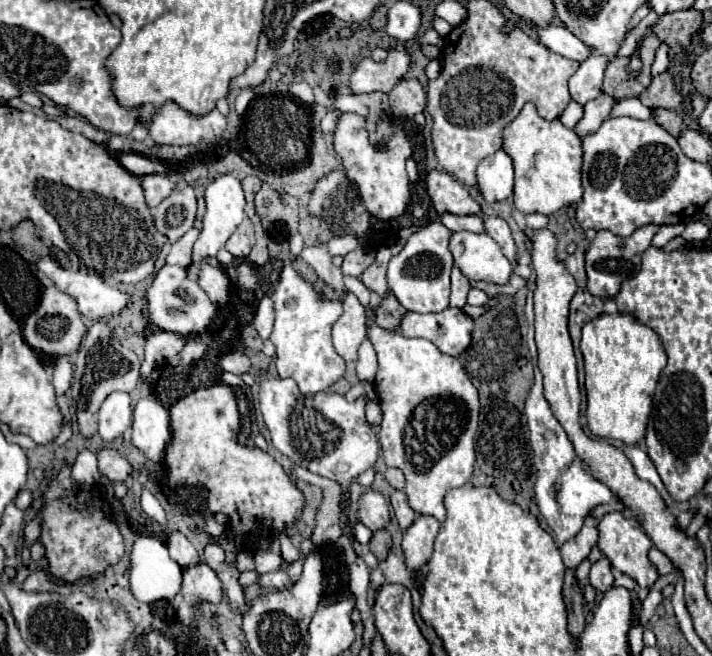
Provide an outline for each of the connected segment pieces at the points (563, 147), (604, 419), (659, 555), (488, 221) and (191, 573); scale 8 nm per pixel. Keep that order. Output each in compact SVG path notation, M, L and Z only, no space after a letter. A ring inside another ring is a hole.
M526 103L522 113L504 129L504 151L514 159L514 205L522 213L552 215L566 205L582 201L582 139L566 125L540 119L536 107Z
M600 315L584 325L580 349L586 367L586 417L590 433L618 439L624 445L638 445L646 435L658 375L666 365L666 353L658 335L632 315Z
M656 547L650 551L650 561L656 565L656 569L658 569L660 575L668 575L668 573L672 573L672 569L674 569L672 561L670 561L660 549L656 549Z
M484 217L484 225L486 225L488 235L502 247L502 251L510 259L510 263L516 265L518 247L516 247L516 241L514 241L512 233L510 233L508 223L504 219L500 219L500 217Z
M198 563L184 571L182 589L172 604L174 608L176 606L178 620L182 625L192 627L198 624L196 617L198 603L201 601L220 603L220 599L222 585L218 575L206 563Z

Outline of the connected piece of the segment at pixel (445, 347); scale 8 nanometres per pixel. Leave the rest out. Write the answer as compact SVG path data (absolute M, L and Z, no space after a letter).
M448 307L442 313L408 313L402 319L400 333L404 337L422 337L448 355L460 355L472 341L474 321L458 307Z

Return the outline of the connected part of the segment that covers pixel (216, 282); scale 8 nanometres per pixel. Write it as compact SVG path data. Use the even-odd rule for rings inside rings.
M208 263L200 265L200 271L198 271L198 283L200 287L204 287L204 291L208 291L210 299L216 303L216 305L224 305L228 301L228 277L222 269L218 267L212 267Z

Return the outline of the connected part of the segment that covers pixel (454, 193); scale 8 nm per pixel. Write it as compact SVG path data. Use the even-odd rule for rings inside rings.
M430 171L426 177L426 185L438 215L482 215L482 207L470 197L468 189L462 187L452 175L444 171Z

